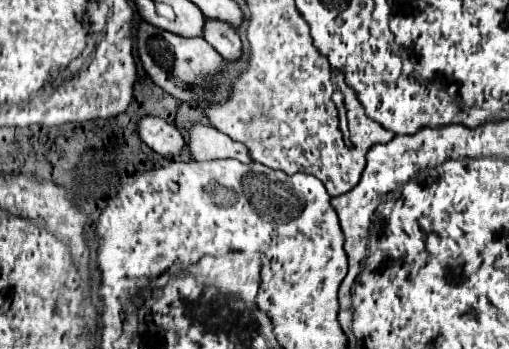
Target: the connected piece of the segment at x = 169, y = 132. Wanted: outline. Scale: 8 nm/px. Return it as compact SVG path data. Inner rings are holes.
M142 117L136 129L140 139L160 155L178 155L184 147L182 133L176 129L176 125L170 125L160 117Z

